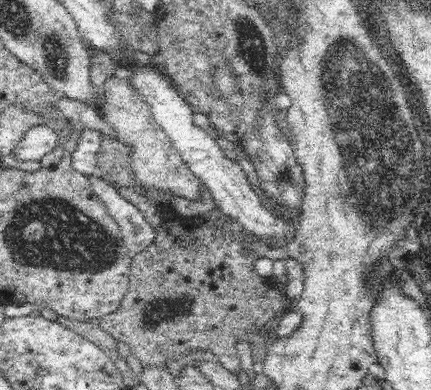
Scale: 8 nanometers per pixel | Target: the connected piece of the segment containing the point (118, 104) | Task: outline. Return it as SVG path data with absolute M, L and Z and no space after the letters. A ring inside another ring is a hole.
M115 75L104 85L104 99L99 111L103 121L115 131L116 139L131 146L131 168L135 180L153 190L159 192L171 192L187 200L197 200L200 179L193 174L188 164L183 160L181 152L173 146L173 142L167 137L163 128L155 121L151 108L143 100L143 97L132 87L127 79L118 79Z

